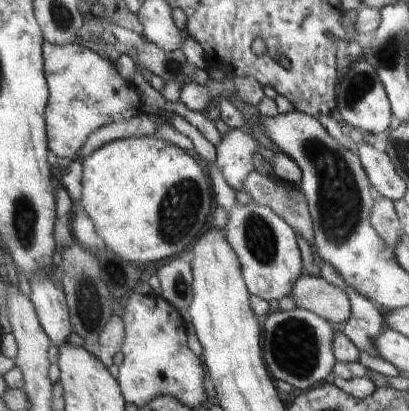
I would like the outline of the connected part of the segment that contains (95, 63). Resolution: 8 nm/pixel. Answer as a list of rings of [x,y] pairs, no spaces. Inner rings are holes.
[[[47,41],[47,79],[50,89],[49,107],[46,109],[46,133],[51,133],[51,153],[54,158],[77,157],[87,137],[93,131],[120,119],[130,120],[143,113],[142,95],[135,91],[133,83],[118,73],[117,65],[111,60],[101,57],[95,50],[77,42],[73,44],[55,45]]]

